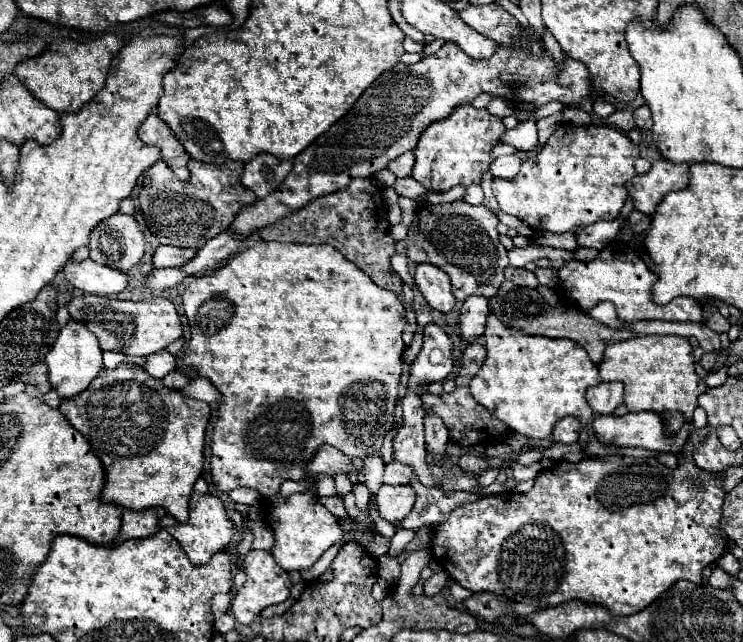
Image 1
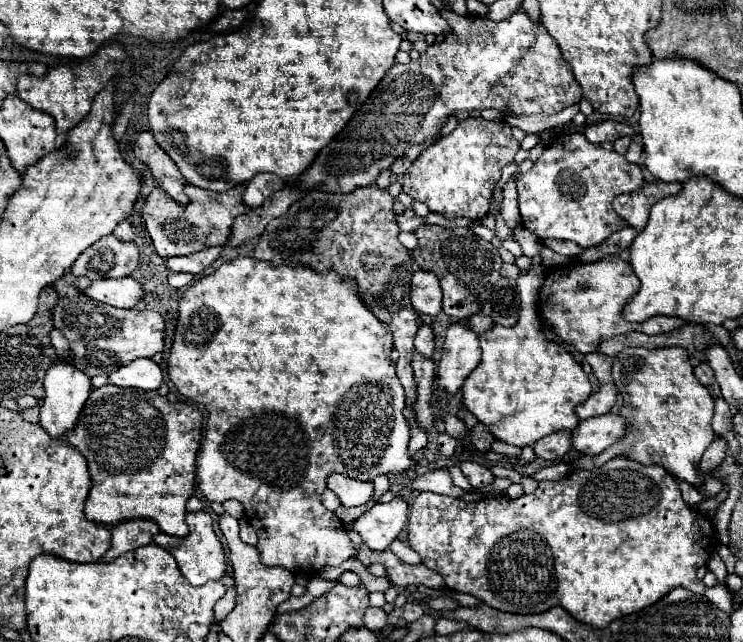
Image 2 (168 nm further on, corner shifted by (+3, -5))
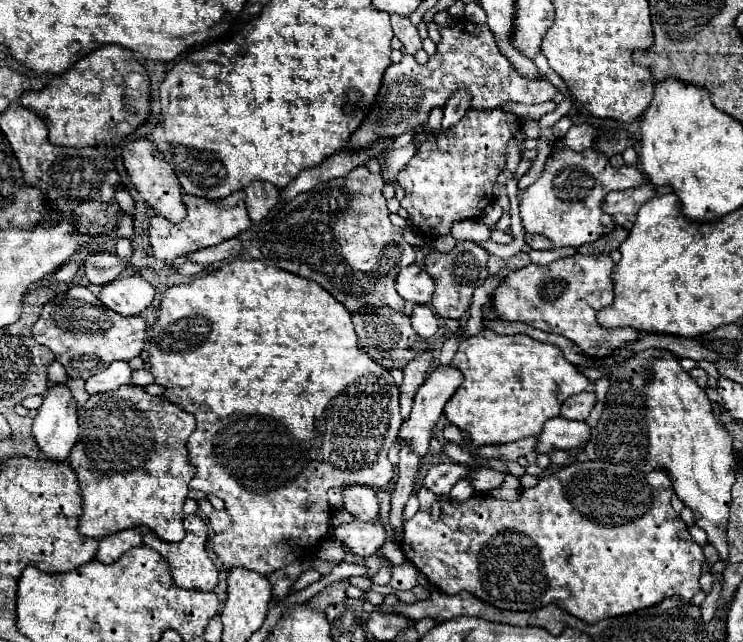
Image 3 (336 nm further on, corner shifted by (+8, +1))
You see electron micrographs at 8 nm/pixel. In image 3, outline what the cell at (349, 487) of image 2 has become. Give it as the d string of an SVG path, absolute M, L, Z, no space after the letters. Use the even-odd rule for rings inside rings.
M348 486L344 490L344 502L346 510L362 520L362 522L374 522L378 520L378 498L376 492L370 486Z

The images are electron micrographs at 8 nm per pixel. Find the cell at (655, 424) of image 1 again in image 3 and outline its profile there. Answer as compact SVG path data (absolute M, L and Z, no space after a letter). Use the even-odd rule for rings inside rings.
M562 416L552 418L544 424L536 438L536 454L550 454L552 450L574 450L588 442L590 428L584 422L562 420Z

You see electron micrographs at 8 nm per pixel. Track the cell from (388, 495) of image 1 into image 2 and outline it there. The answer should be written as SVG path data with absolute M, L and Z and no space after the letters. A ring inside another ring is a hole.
M393 498L391 502L375 504L369 512L357 518L355 530L361 534L363 542L371 550L387 550L389 544L407 526L409 504L403 498Z

